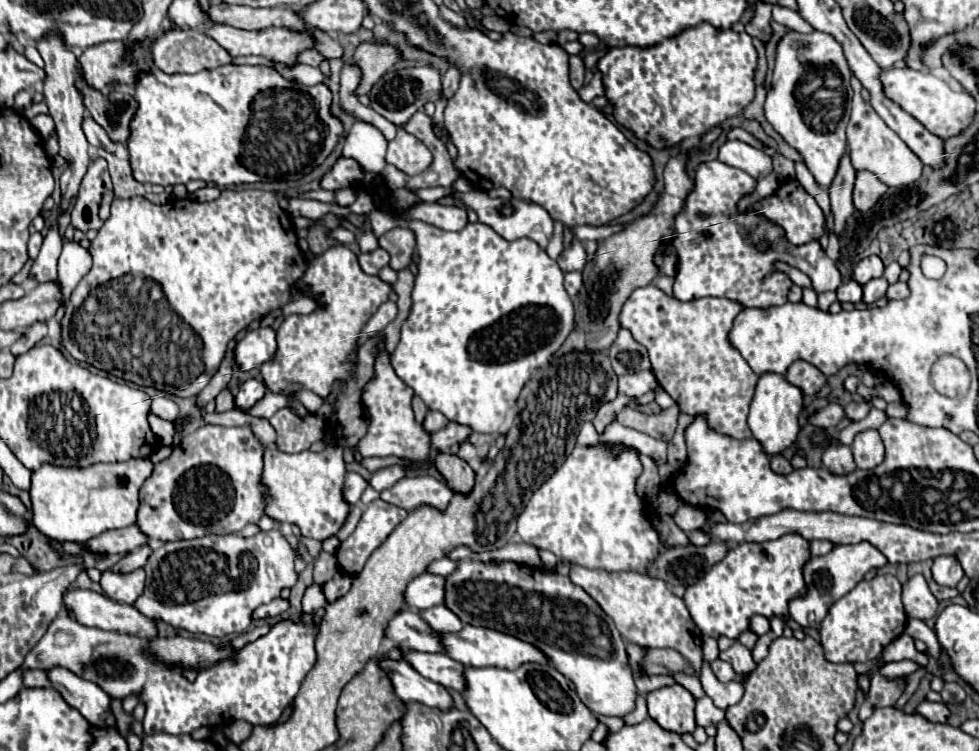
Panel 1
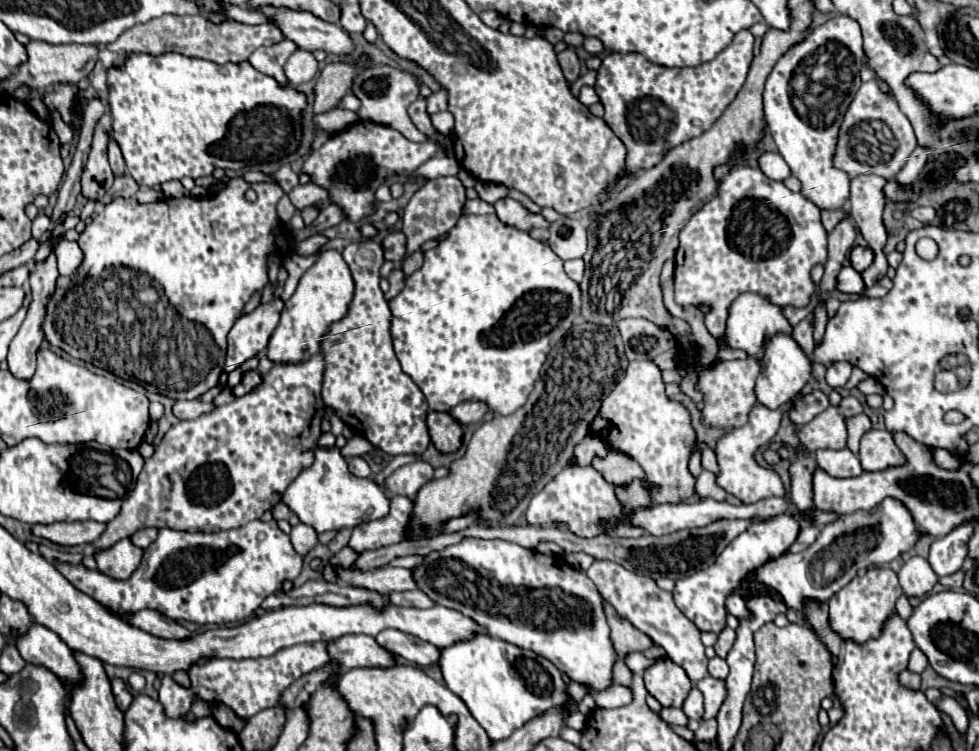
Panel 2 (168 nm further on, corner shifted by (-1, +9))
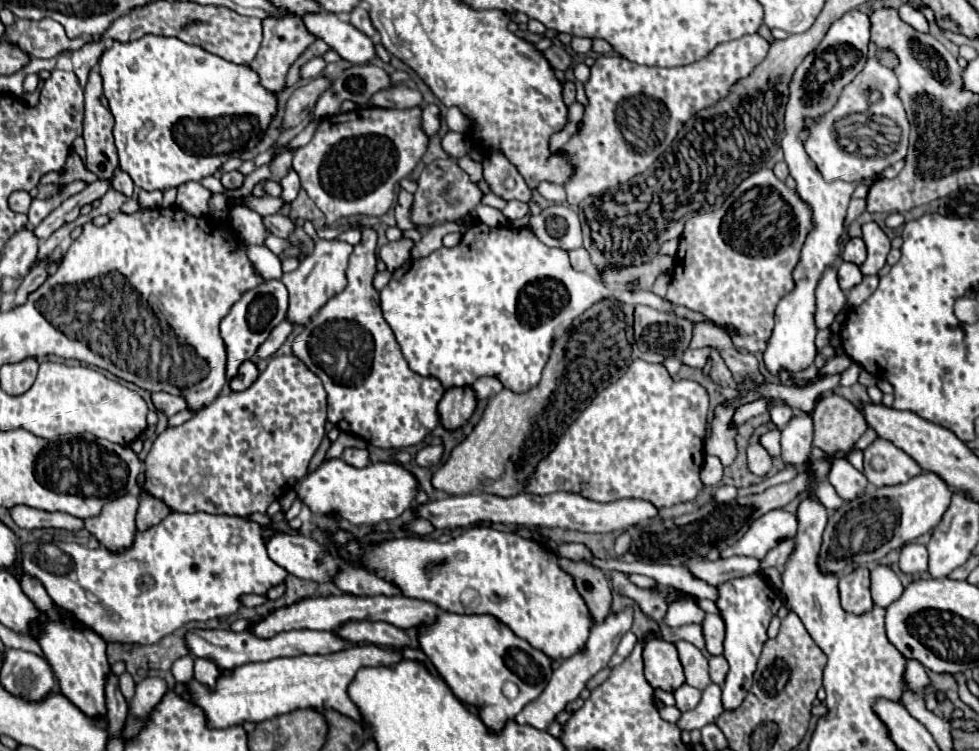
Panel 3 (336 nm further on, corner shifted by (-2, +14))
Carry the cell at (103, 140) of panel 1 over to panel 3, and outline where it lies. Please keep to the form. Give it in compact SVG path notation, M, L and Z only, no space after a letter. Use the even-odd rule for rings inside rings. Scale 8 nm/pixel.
M117 167L115 169L115 173L113 173L113 179L111 179L111 185L117 189L117 191L121 191L123 195L127 195L127 197L131 197L133 195L133 181L131 181L131 177L121 169L121 167Z

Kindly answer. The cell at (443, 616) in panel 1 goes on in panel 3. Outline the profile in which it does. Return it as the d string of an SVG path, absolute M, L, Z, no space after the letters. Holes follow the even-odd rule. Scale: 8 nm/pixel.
M355 567L355 569L345 569L335 577L335 585L353 595L399 595L401 589L397 585L389 585L389 581L381 581L381 577Z

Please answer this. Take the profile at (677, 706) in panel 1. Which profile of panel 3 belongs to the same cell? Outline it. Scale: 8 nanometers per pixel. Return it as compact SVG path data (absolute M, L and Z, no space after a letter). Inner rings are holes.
M661 639L647 641L647 645L643 647L643 663L645 663L645 679L653 689L673 693L685 683L677 649L669 641Z

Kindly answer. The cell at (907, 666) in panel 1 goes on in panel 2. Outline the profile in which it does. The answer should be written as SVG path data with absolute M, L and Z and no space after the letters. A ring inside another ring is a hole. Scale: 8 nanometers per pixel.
M914 650L914 652L910 654L908 670L910 670L910 672L916 672L916 674L922 674L926 666L928 666L928 660L924 658L924 654L920 654L920 650Z

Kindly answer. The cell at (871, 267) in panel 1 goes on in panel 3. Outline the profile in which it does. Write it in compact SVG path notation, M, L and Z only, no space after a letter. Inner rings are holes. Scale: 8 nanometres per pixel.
M849 239L845 243L845 253L843 253L843 261L851 261L855 265L863 265L867 257L867 247L863 243L863 239Z

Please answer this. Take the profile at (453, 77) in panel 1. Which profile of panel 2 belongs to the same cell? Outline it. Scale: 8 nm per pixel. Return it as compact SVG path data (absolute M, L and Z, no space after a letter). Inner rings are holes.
M438 90L436 94L428 96L428 114L440 112L440 110L448 110L448 96L444 94L444 90Z

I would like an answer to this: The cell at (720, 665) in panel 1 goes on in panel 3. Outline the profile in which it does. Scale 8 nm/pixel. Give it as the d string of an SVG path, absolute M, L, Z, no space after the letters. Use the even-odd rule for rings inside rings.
M723 655L709 659L709 673L711 673L711 681L713 681L713 683L723 685L727 671L729 671L729 665L727 665L727 661L725 661Z

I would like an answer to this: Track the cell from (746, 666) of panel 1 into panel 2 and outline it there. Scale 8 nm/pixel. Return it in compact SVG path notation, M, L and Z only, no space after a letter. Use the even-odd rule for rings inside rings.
M726 626L726 628L718 634L718 640L716 640L716 644L714 644L716 656L726 658L726 654L728 654L728 650L732 648L732 642L734 642L734 640L736 640L736 632Z

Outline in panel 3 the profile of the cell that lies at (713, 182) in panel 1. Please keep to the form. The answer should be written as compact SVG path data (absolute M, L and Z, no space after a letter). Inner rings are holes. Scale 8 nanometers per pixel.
M763 167L741 181L741 185L725 199L721 209L695 215L685 223L685 231L681 235L685 255L681 255L681 263L675 263L673 267L667 299L705 315L723 331L733 329L735 333L729 333L729 337L737 349L747 349L751 353L763 351L773 331L775 305L785 293L789 293L789 289L793 289L793 265L797 265L801 257L801 245L805 243L809 229L813 229L809 205L779 181L771 169Z

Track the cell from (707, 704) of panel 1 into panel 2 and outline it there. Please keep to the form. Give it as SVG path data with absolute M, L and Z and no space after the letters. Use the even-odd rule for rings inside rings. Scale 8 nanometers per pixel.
M696 686L690 690L688 698L684 700L682 710L684 710L684 714L686 714L688 718L700 720L700 714L704 712L704 696L702 696L702 692L700 692Z

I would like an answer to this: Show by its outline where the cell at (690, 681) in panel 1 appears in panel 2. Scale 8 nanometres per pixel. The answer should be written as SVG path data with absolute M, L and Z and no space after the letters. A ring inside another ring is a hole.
M630 652L630 654L626 654L624 662L626 662L626 666L628 666L632 672L636 672L636 670L644 672L644 670L646 670L648 666L652 666L652 662L656 662L656 660L648 660L642 652Z

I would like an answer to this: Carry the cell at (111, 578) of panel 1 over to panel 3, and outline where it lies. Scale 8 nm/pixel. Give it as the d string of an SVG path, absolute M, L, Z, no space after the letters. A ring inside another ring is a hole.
M127 493L125 497L105 503L101 515L85 521L85 529L97 537L101 547L113 549L113 553L117 553L117 549L129 549L129 545L133 545L133 533L137 533L137 507L139 497Z

